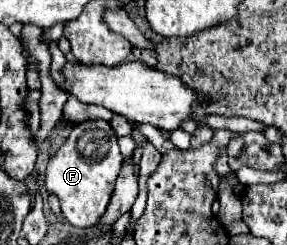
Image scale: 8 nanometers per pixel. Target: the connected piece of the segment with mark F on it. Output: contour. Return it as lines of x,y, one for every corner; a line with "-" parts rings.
103,119
77,123
65,143
59,147
57,155
51,157
45,171
45,185
61,201
61,213
69,225
79,229
89,229
99,225
101,215
107,209
107,203
113,193
115,179
119,175
123,157
117,145
117,135
111,125

